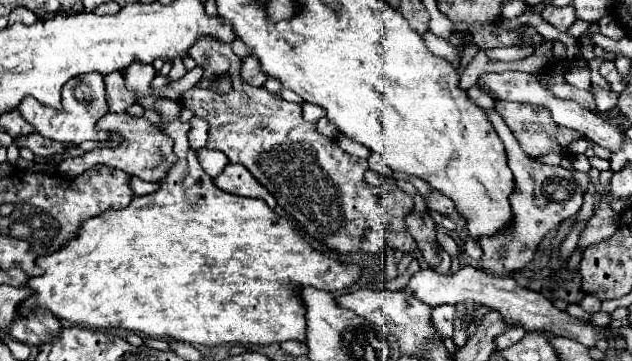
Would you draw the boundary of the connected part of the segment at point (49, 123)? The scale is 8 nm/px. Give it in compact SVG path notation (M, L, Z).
M87 74L87 76L77 76L77 78L69 80L63 86L61 102L63 102L63 110L59 112L59 110L49 108L49 106L45 106L45 104L41 104L29 96L29 98L21 100L19 112L35 128L37 134L41 134L43 138L49 138L49 140L69 142L69 144L81 144L87 140L95 140L95 142L109 140L109 132L97 128L99 118L103 118L109 112L107 94L105 94L101 74Z

